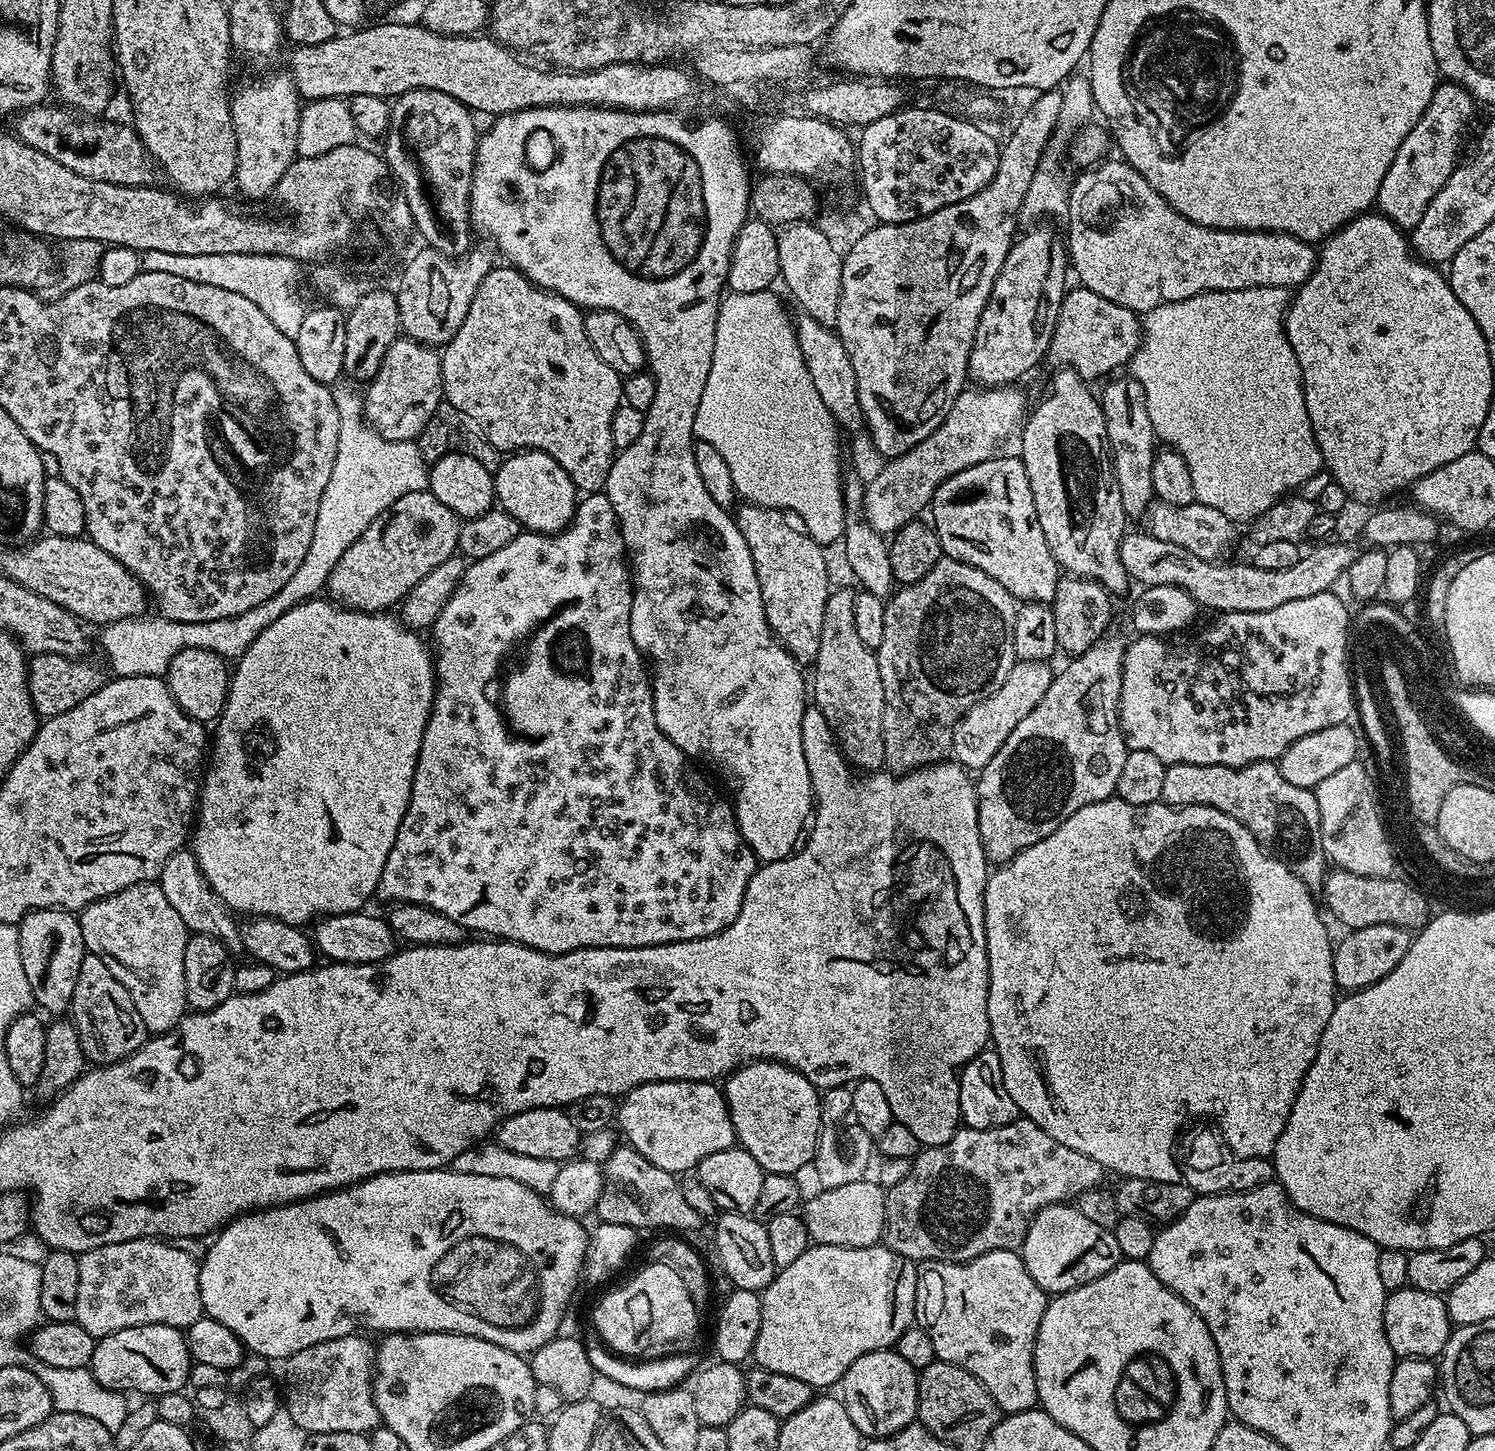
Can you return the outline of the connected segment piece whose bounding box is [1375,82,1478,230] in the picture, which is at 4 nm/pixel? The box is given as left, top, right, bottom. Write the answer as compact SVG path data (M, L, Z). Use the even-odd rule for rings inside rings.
M1451 82L1437 83L1434 94L1430 98L1430 106L1418 118L1414 130L1402 138L1402 146L1398 146L1398 154L1394 154L1394 162L1390 162L1390 170L1386 170L1386 178L1382 178L1382 186L1376 195L1375 207L1380 215L1390 218L1399 228L1411 230L1418 226L1422 214L1426 214L1426 206L1442 190L1442 186L1448 183L1453 168L1457 167L1456 147L1464 136L1464 127L1468 124L1468 116L1472 116L1478 107L1477 101L1460 84Z

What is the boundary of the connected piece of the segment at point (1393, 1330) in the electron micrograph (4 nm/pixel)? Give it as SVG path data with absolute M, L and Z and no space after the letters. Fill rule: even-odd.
M1411 1286L1387 1293L1384 1302L1384 1325L1386 1338L1390 1338L1390 1346L1396 1357L1409 1360L1432 1360L1439 1357L1454 1331L1445 1297L1426 1294L1426 1290Z

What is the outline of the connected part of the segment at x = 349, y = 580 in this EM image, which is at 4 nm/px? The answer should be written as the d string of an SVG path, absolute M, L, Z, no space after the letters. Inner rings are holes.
M430 491L402 494L402 498L398 498L398 502L391 504L381 516L374 518L374 522L366 526L364 533L342 554L342 558L338 558L328 576L327 595L337 605L351 608L354 612L382 612L391 609L391 604L399 605L407 592L418 586L418 582L422 582L422 578L426 578L434 566L442 566L442 562L457 551L460 522L461 517L456 516L450 506L442 506L442 502L438 502Z

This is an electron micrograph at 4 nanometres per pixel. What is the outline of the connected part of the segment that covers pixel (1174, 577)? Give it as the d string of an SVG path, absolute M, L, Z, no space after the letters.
M1147 530L1141 532L1125 531L1120 540L1120 557L1128 574L1129 581L1140 583L1144 588L1154 586L1178 586L1190 594L1201 609L1213 608L1213 613L1221 612L1265 612L1266 610L1278 610L1278 606L1286 606L1286 602L1298 602L1298 598L1311 598L1314 594L1322 594L1335 589L1336 583L1341 583L1342 577L1348 569L1356 563L1358 552L1355 552L1348 544L1332 544L1333 542L1320 542L1315 545L1313 552L1305 551L1294 566L1286 570L1262 570L1251 562L1245 564L1228 564L1229 562L1217 562L1203 560L1198 554L1190 554L1190 550L1182 550L1182 546L1174 546L1174 542L1166 542L1162 538L1154 538Z

